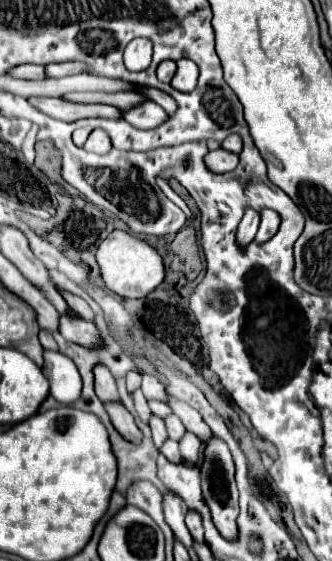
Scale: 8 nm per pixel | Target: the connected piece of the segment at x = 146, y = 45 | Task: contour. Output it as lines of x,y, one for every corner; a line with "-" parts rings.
134,38
124,52
124,64
128,70
146,70
152,62
152,42
148,38

